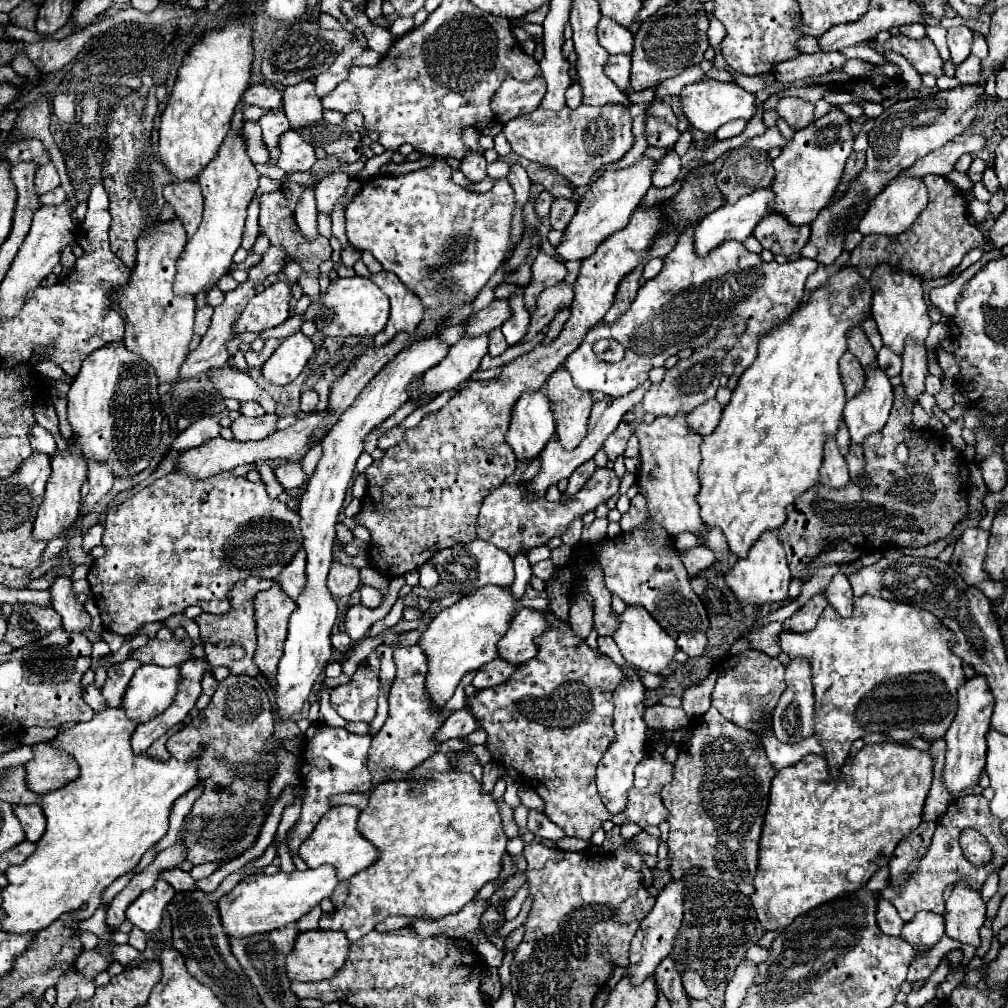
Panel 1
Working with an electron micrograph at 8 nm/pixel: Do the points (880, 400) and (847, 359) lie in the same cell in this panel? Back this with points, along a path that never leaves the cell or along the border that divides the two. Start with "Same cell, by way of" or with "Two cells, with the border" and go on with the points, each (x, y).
Two cells, with the border (847, 399), (855, 398), (858, 394), (862, 393), (862, 390), (865, 390), (865, 369)

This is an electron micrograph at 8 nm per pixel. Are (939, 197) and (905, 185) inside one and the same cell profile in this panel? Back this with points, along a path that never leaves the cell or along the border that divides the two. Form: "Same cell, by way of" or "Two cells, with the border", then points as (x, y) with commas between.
Two cells, with the border (864, 236), (870, 234), (898, 235), (912, 226), (922, 215), (929, 202), (928, 187), (922, 180), (922, 177)

